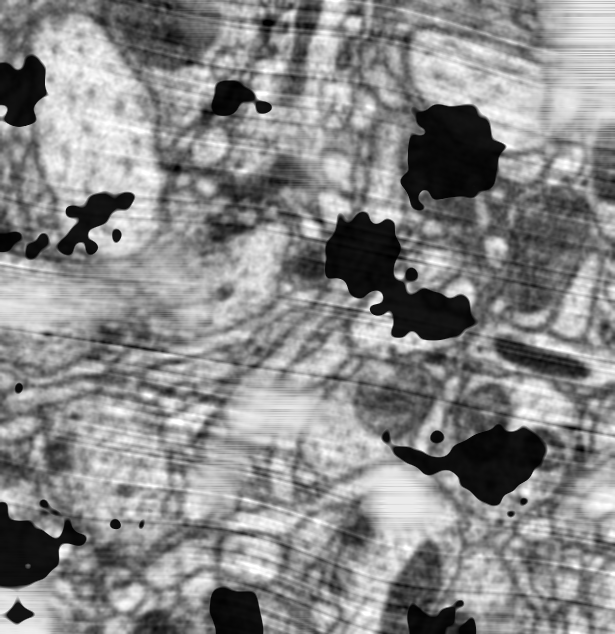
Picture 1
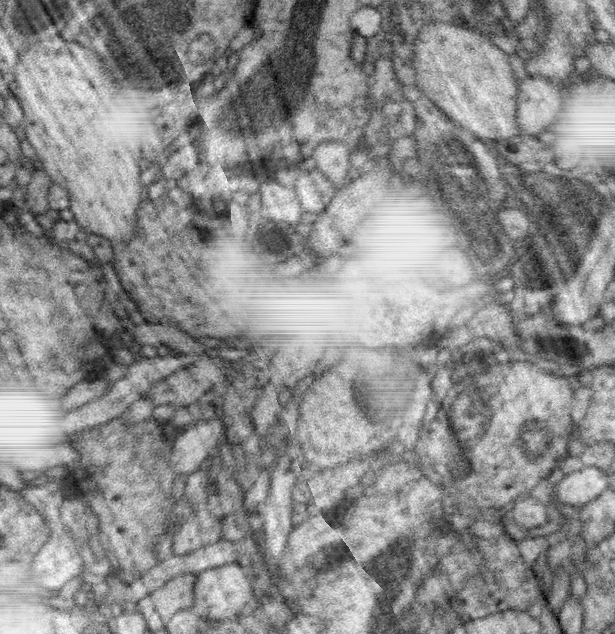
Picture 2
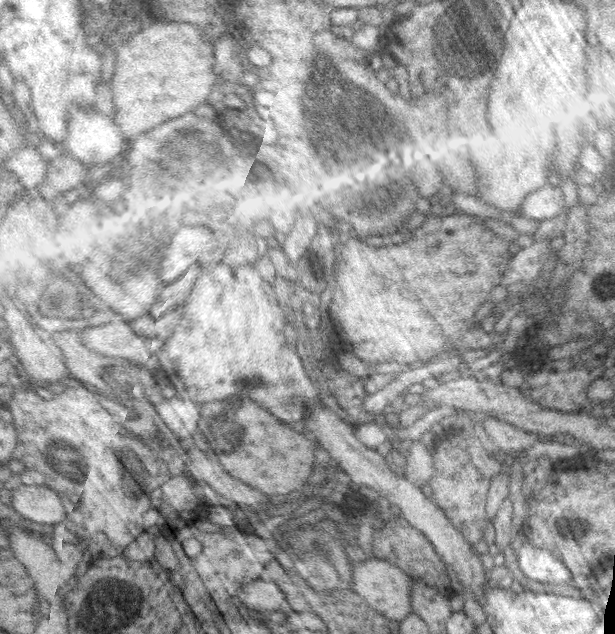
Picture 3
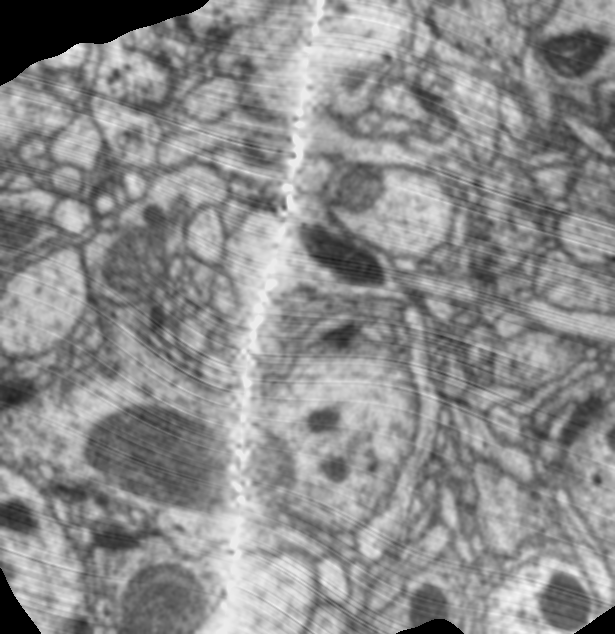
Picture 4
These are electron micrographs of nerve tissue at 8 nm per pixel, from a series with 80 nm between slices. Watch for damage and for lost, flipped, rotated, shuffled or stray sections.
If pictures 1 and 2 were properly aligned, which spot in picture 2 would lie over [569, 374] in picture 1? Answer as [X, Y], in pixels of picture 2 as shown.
[567, 353]

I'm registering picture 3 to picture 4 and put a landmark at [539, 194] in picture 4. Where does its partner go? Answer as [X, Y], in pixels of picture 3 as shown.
[327, 573]

